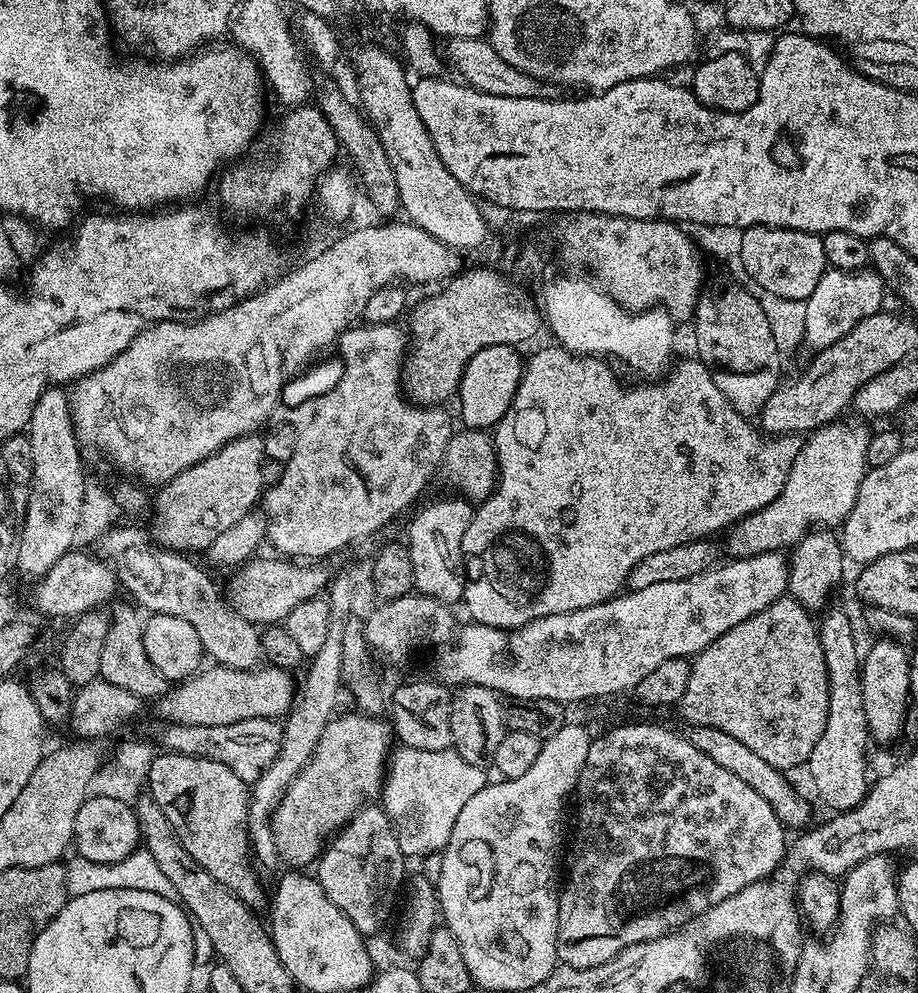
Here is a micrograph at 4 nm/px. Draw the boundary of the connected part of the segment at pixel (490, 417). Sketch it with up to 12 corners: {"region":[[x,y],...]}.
{"region":[[486,346],[460,376],[460,420],[492,430],[506,414],[525,357]]}

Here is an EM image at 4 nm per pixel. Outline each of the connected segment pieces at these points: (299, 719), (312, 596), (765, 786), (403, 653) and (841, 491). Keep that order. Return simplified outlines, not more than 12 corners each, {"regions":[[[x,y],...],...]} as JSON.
{"regions":[[[342,627],[307,661],[274,762],[251,781],[248,839],[278,864],[272,812],[342,696]],[[253,558],[228,584],[232,608],[276,626],[325,591],[316,562]],[[718,726],[686,735],[706,758],[758,790],[789,829],[811,823],[789,777]],[[409,594],[377,605],[364,637],[402,663],[457,635],[453,609]],[[873,433],[805,439],[774,502],[732,525],[733,557],[791,549],[854,510]]]}

